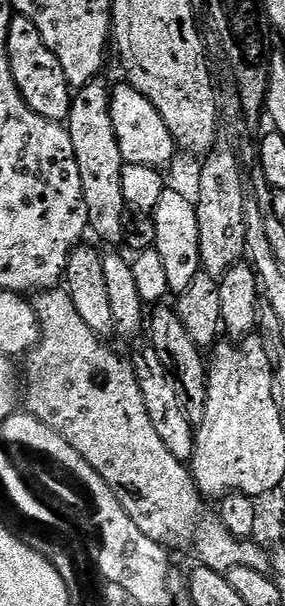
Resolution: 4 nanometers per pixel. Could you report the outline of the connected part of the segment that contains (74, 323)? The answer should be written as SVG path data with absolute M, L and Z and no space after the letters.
M56 286L40 291L34 297L33 303L35 305L35 313L39 319L39 341L25 357L25 363L27 363L27 380L25 376L25 396L27 392L26 411L31 412L37 418L41 418L41 422L53 426L53 430L57 430L57 434L61 434L61 438L65 438L65 442L69 442L69 446L73 446L73 450L77 450L77 454L81 454L81 458L85 458L85 462L89 462L89 466L93 466L93 470L97 470L97 474L101 474L101 478L105 478L109 490L113 490L113 494L117 498L117 502L121 502L125 514L129 514L129 518L133 518L133 522L137 522L137 530L141 530L141 534L145 534L145 538L153 538L153 542L164 546L176 544L179 548L185 547L186 544L192 544L195 547L196 554L199 555L198 563L209 570L217 570L225 574L231 568L249 566L249 570L267 572L269 568L268 549L265 550L261 545L254 544L256 542L254 539L242 540L233 534L229 534L229 530L225 530L221 518L212 509L211 512L207 509L208 501L203 493L199 491L199 487L196 486L195 479L191 476L190 467L184 461L178 460L169 450L169 446L165 446L165 442L161 442L161 437L157 435L157 430L149 418L149 410L145 410L145 402L141 396L139 379L135 373L135 367L131 365L130 359L124 358L122 360L107 345L108 341L104 337L98 336L89 326L89 322L85 322L81 318L81 314L77 314L77 306L73 306L73 298L69 298L66 287Z

